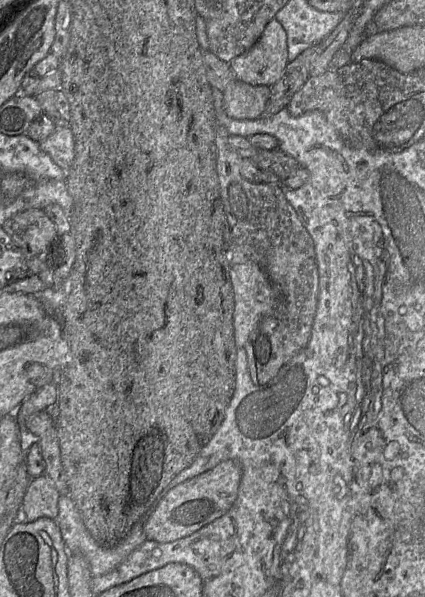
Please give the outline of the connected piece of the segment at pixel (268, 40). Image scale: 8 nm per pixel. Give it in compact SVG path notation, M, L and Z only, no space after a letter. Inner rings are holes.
M272 18L265 26L258 41L246 52L233 58L229 66L234 77L251 85L266 85L271 87L283 75L288 63L287 38L281 24Z

